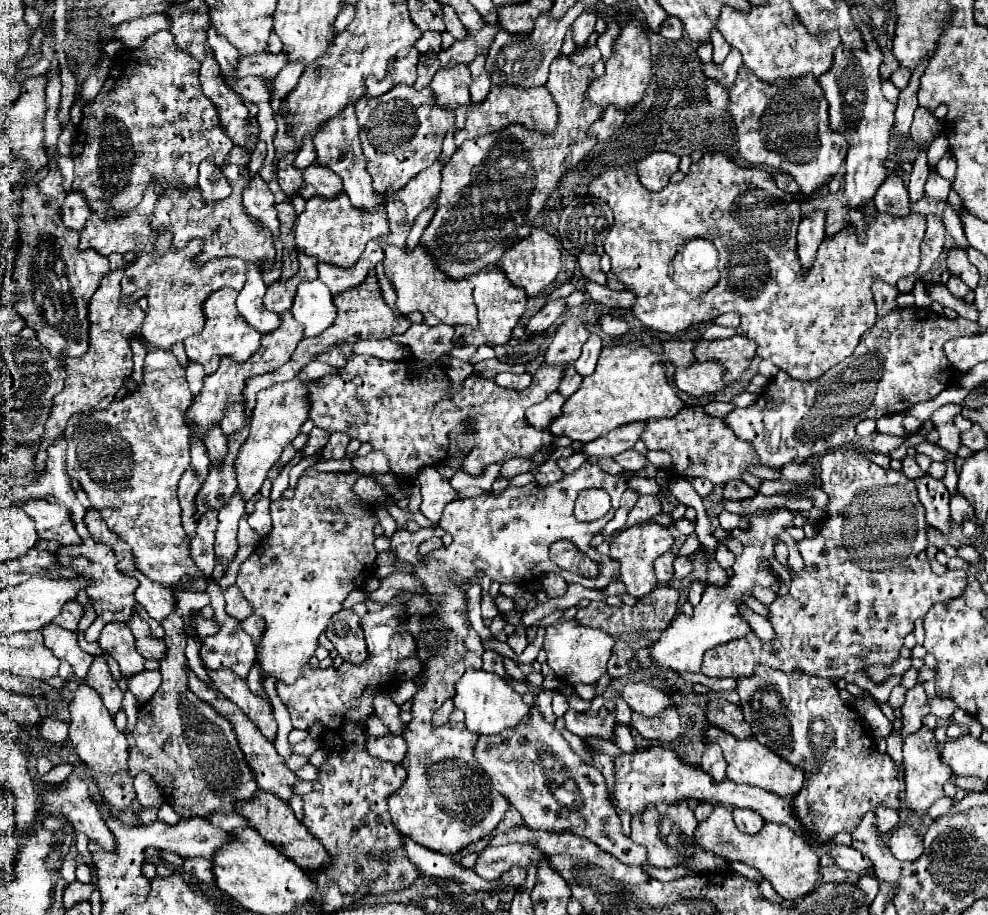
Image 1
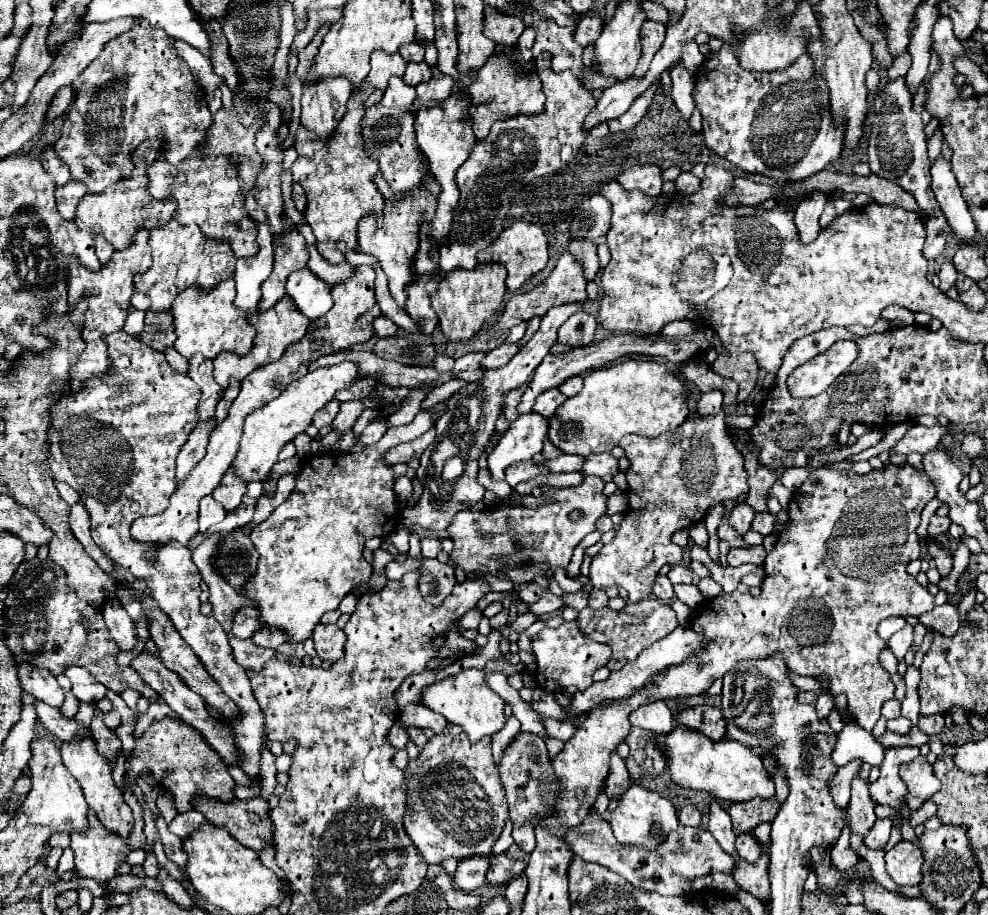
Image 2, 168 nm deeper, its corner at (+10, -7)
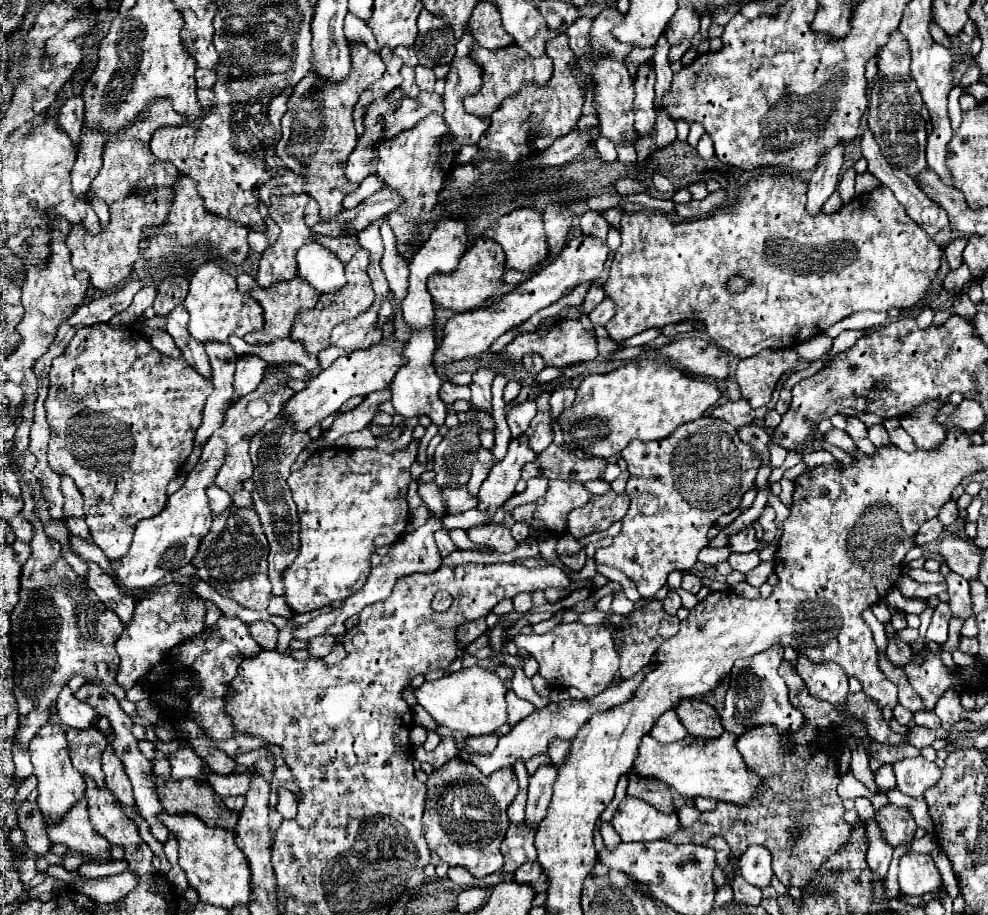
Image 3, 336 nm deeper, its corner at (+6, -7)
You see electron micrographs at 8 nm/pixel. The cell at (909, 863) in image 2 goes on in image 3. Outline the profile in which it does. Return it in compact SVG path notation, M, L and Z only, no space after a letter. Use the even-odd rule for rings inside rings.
M908 852L900 858L898 884L908 896L922 896L926 892L934 892L942 884L942 876L930 854Z

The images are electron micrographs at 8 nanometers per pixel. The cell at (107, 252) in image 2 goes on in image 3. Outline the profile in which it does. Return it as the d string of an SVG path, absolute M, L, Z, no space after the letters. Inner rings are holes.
M94 200L94 202L92 202L92 208L94 208L96 216L100 218L100 226L102 226L102 228L108 226L108 222L110 222L110 220L108 220L108 218L110 218L110 216L108 216L108 214L110 214L110 212L108 212L108 206L106 206L102 200Z

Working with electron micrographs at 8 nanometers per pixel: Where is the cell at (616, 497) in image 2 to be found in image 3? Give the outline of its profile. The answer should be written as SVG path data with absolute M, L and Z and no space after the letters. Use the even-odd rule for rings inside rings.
M606 492L602 496L594 496L586 506L568 514L568 532L574 538L582 538L592 532L606 530L614 520L624 518L628 506L630 502L626 494Z

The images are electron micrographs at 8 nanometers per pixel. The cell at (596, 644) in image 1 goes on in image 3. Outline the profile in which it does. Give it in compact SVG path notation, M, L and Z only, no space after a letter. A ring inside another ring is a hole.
M580 622L558 624L546 634L518 634L516 646L528 652L540 664L540 676L552 688L578 688L584 698L598 696L618 672L618 654L612 636L604 626L584 626Z

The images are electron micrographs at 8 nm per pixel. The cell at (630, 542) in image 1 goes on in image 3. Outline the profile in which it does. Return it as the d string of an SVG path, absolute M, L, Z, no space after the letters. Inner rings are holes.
M702 416L694 422L682 424L678 430L674 430L674 434L670 434L670 438L664 438L662 442L634 440L630 442L630 446L626 446L626 450L622 450L622 458L628 462L630 472L630 478L626 482L630 508L628 514L622 518L622 532L614 538L614 542L608 548L596 550L596 562L624 572L636 584L642 598L654 598L654 594L666 584L666 576L672 570L686 572L696 564L698 552L708 544L708 528L718 520L718 516L732 512L740 504L742 494L754 488L754 478L760 462L752 448L738 438L734 426L710 416ZM734 474L742 476L738 488Z

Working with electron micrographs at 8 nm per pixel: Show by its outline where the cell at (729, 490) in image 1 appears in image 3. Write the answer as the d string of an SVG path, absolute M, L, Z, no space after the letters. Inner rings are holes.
M750 524L742 532L734 534L730 538L730 548L732 548L732 552L750 552L750 550L756 550L758 542L754 538L754 524Z

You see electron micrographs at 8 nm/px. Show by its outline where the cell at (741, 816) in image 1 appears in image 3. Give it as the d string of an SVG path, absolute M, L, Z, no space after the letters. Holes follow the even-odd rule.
M750 846L740 858L740 874L746 882L764 888L772 878L772 854L764 846Z

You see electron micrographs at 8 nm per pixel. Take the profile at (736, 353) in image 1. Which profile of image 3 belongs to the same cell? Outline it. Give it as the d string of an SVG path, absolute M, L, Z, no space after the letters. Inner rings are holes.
M794 348L762 352L768 354L754 354L746 360L740 360L736 368L736 382L752 408L766 406L772 398L778 378L786 372L792 372L798 362Z

